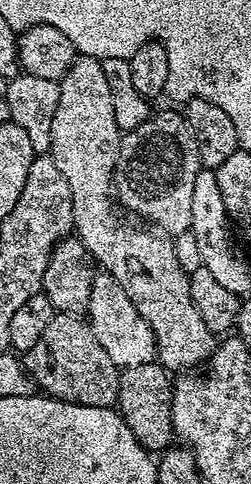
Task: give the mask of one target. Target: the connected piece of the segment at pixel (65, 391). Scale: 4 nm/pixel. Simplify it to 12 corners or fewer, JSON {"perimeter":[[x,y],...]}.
{"perimeter":[[56,313],[21,360],[36,390],[110,409],[121,369],[82,316]]}

